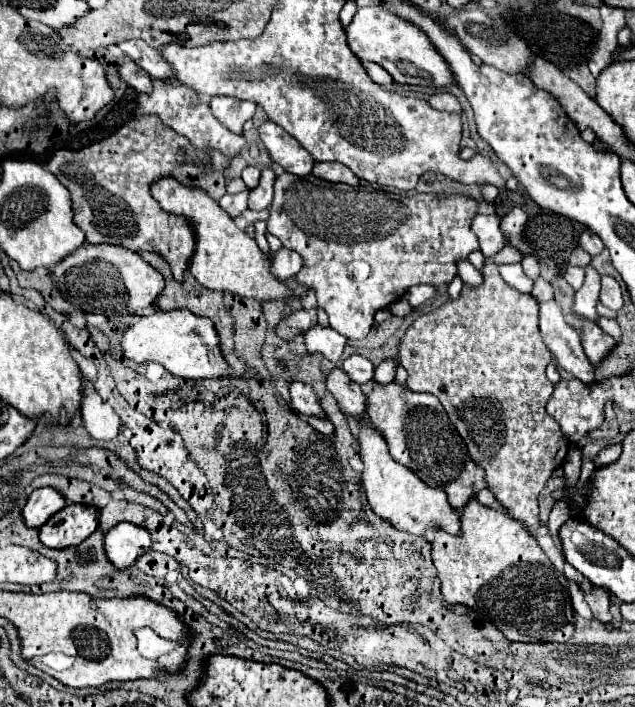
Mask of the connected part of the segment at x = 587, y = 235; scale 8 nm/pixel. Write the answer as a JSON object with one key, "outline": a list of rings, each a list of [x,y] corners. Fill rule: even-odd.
{"outline":[[[588,229],[580,235],[580,247],[582,247],[584,251],[588,251],[590,255],[598,255],[598,253],[604,249],[602,239],[600,239],[596,233],[588,231]]]}

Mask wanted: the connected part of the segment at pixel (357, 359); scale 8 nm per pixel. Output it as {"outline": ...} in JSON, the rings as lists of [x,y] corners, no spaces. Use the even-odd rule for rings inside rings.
{"outline":[[[356,353],[350,355],[348,359],[344,359],[342,369],[344,369],[344,371],[348,373],[348,377],[352,377],[352,381],[358,383],[358,385],[372,381],[372,377],[374,377],[374,365],[372,365],[366,357],[356,355]]]}

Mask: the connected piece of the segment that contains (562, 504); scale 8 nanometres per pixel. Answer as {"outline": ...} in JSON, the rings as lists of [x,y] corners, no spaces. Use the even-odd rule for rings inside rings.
{"outline":[[[561,500],[552,508],[547,526],[553,539],[554,545],[558,553],[564,558],[564,553],[559,539],[559,530],[561,526],[569,519],[569,511],[566,502]]]}

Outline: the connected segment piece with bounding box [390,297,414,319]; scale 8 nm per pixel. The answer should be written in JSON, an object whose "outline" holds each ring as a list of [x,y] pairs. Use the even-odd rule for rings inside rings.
{"outline":[[[402,297],[400,301],[396,301],[396,305],[390,305],[390,311],[392,311],[396,317],[402,317],[402,319],[404,319],[404,317],[408,317],[414,309],[412,309],[412,305]]]}

